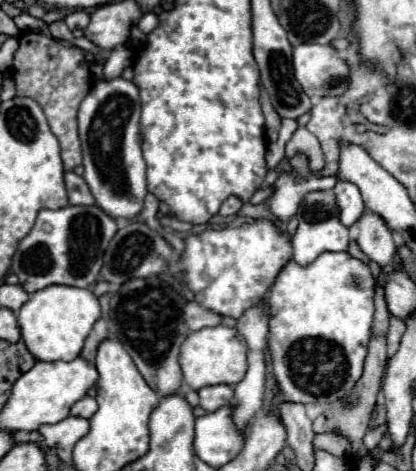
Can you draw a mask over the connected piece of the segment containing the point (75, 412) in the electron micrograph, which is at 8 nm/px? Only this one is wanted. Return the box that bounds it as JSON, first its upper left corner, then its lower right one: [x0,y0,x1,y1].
[71,396,97,418]

